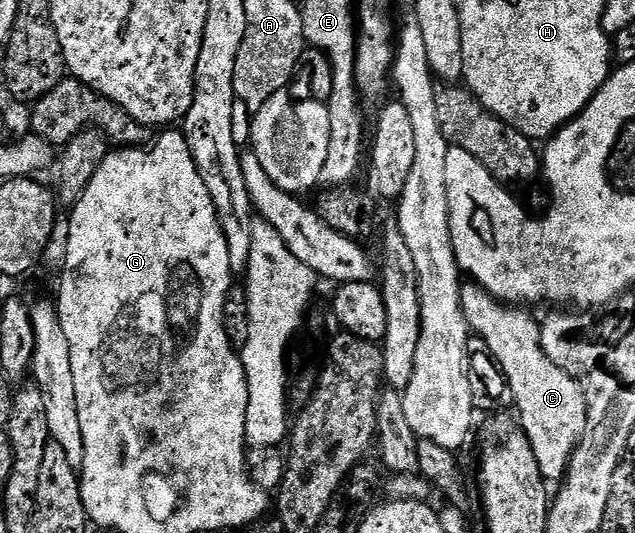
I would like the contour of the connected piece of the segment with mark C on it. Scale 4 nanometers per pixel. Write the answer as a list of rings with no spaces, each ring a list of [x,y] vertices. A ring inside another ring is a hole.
[[[475,283],[462,286],[461,306],[470,330],[476,336],[481,336],[487,343],[492,357],[505,376],[507,388],[514,400],[514,408],[519,413],[517,414],[518,424],[527,435],[528,442],[531,443],[536,462],[539,463],[540,473],[545,477],[546,482],[560,482],[569,468],[570,455],[576,449],[588,425],[588,405],[580,382],[551,363],[546,352],[543,351],[540,322],[527,314],[530,312],[508,307]]]

